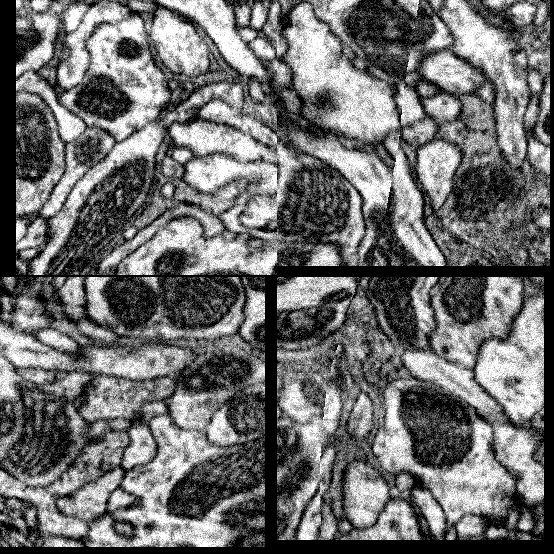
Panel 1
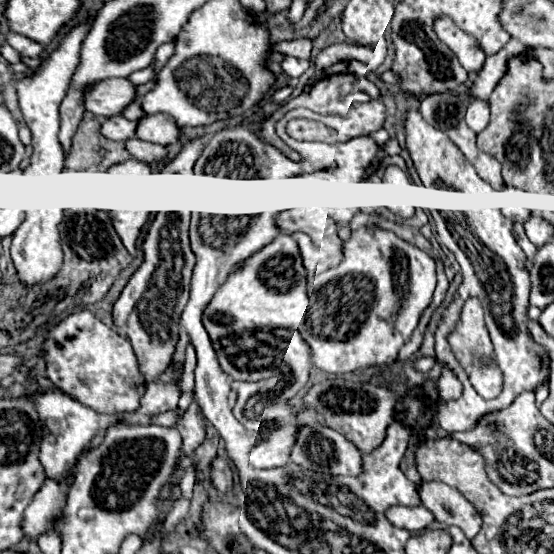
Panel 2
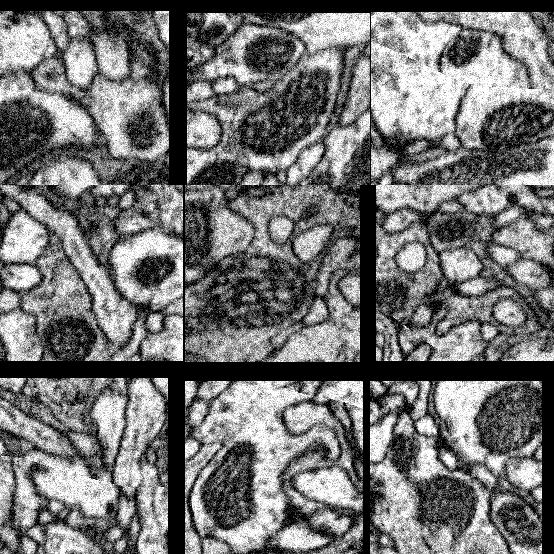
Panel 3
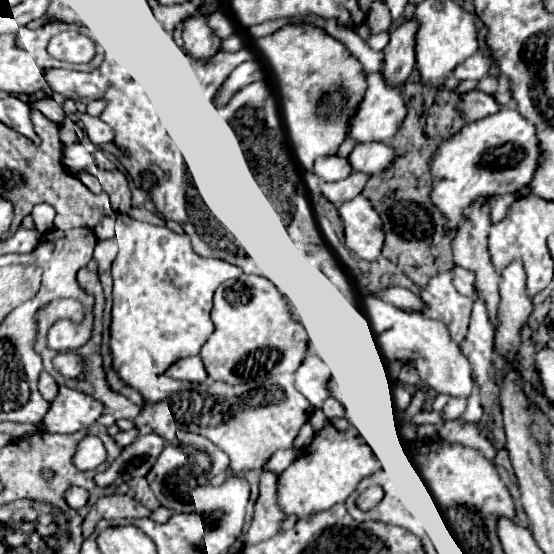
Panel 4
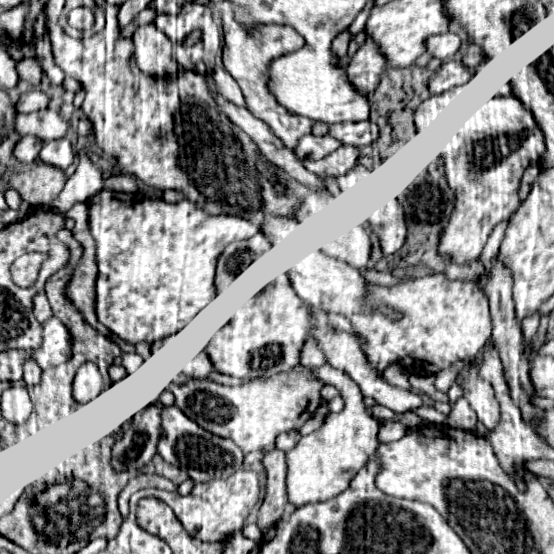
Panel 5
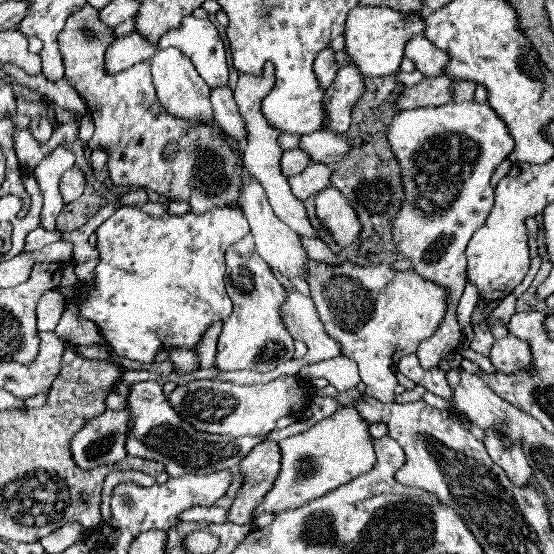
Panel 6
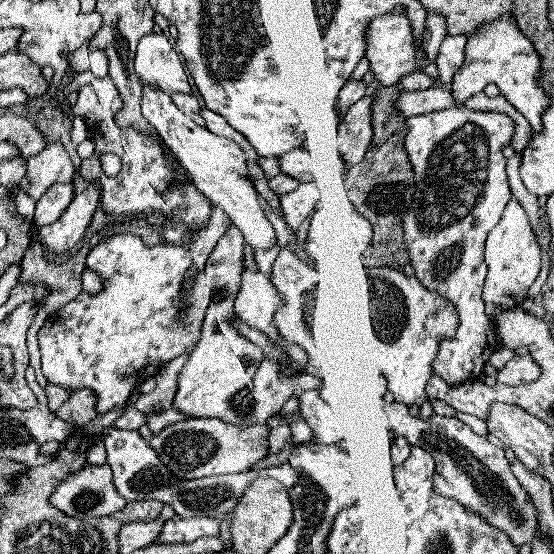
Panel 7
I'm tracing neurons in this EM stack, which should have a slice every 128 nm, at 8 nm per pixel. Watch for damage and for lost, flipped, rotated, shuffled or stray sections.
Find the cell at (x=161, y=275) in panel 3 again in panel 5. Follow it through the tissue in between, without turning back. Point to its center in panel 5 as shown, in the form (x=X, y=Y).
(x=485, y=147)

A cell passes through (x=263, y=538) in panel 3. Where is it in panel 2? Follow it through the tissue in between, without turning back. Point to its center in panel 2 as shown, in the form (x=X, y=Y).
(x=469, y=225)

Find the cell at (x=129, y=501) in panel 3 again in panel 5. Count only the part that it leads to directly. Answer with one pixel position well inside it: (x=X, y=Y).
(x=463, y=418)

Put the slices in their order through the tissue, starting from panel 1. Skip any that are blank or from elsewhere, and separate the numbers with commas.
1, 2, 3, 4, 5, 6, 7

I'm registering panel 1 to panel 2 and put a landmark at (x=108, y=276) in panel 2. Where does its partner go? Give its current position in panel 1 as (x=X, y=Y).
(x=450, y=236)

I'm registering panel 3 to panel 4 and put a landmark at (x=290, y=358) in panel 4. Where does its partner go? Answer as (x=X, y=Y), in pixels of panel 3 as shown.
(x=536, y=123)

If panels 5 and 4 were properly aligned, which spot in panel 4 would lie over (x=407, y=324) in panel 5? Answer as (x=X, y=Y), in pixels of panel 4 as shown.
(x=384, y=325)

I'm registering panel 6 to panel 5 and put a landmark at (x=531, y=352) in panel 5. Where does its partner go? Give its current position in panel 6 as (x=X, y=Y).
(x=506, y=325)

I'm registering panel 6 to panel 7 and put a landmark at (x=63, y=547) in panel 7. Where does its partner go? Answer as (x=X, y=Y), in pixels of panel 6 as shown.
(x=60, y=504)

